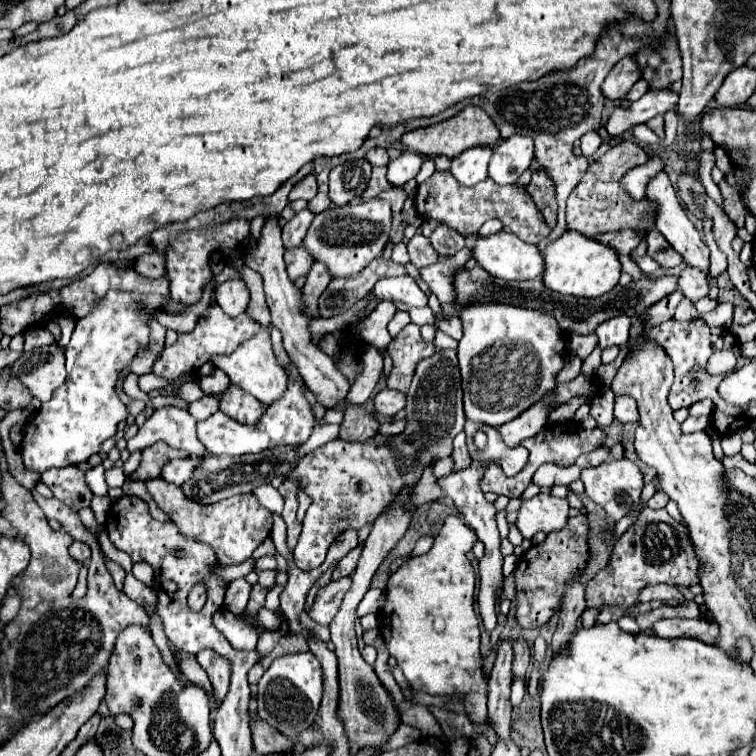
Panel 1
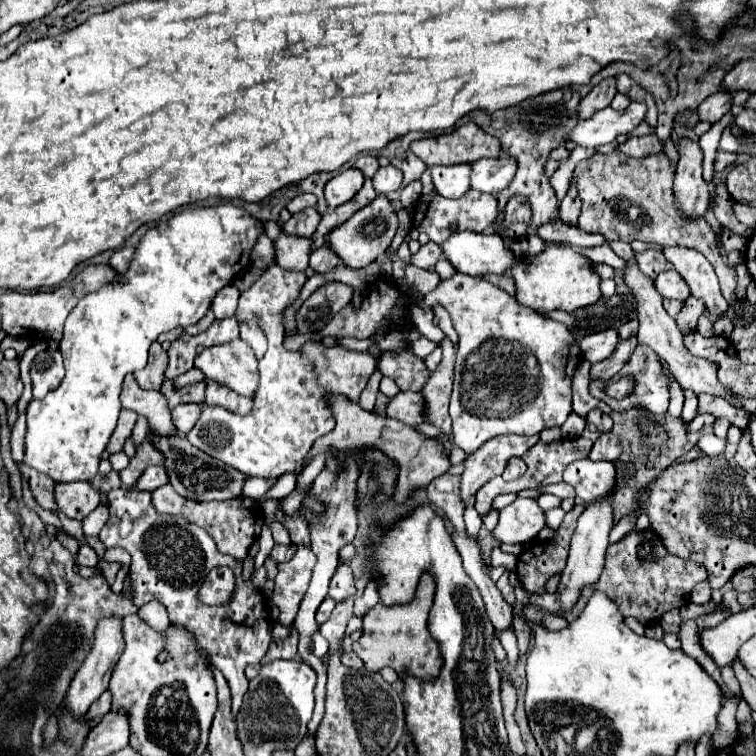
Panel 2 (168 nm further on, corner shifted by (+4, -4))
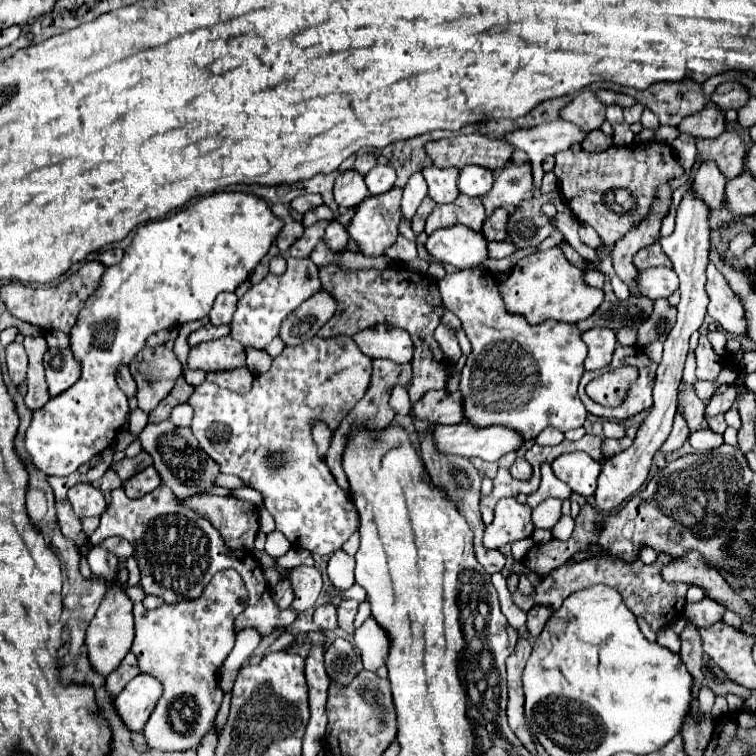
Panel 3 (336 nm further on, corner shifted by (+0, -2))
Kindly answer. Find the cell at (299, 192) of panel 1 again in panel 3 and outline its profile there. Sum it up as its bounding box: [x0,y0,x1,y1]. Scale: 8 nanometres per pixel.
[290,195,322,213]

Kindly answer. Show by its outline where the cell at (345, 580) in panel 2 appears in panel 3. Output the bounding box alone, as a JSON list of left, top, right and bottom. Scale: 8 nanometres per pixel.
[338,599,358,633]

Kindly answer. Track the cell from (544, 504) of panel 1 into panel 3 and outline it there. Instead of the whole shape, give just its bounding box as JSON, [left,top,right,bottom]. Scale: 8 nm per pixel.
[484,499,534,549]

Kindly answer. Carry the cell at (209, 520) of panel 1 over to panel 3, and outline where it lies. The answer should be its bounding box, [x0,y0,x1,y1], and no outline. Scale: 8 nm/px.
[178,495,260,549]

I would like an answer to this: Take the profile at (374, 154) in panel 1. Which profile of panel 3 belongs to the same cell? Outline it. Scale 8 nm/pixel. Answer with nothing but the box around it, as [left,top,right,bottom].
[354,153,376,175]

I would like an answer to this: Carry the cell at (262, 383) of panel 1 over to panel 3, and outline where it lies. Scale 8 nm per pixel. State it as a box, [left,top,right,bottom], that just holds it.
[188,337,246,371]

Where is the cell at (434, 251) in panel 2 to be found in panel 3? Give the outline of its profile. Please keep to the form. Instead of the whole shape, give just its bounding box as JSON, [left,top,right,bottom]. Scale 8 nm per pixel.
[386,235,418,261]

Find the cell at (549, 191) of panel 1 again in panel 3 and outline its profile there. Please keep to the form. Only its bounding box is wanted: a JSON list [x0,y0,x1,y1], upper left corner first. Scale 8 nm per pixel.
[482,209,508,241]

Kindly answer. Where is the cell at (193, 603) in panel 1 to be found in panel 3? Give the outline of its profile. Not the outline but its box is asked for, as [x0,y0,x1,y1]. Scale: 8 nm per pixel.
[132,569,248,751]

